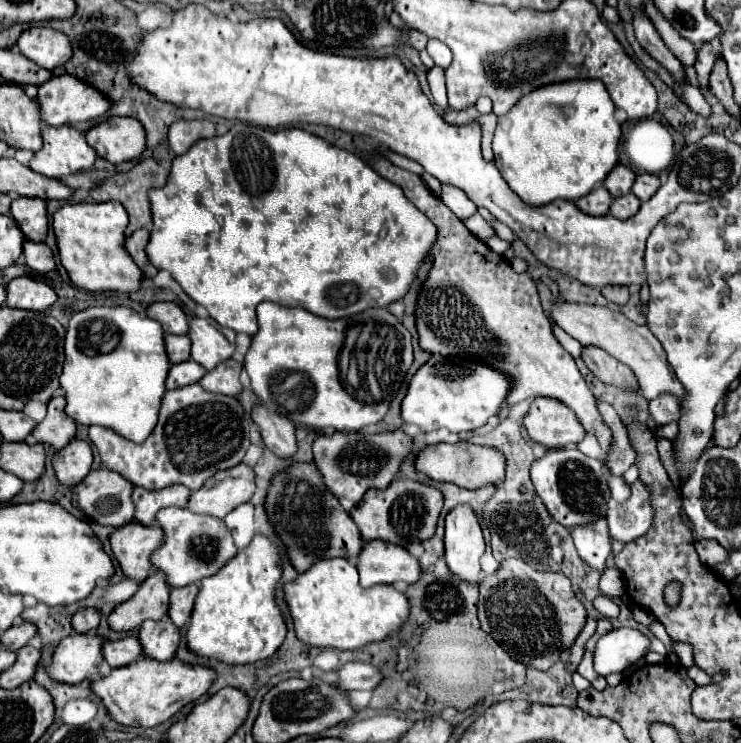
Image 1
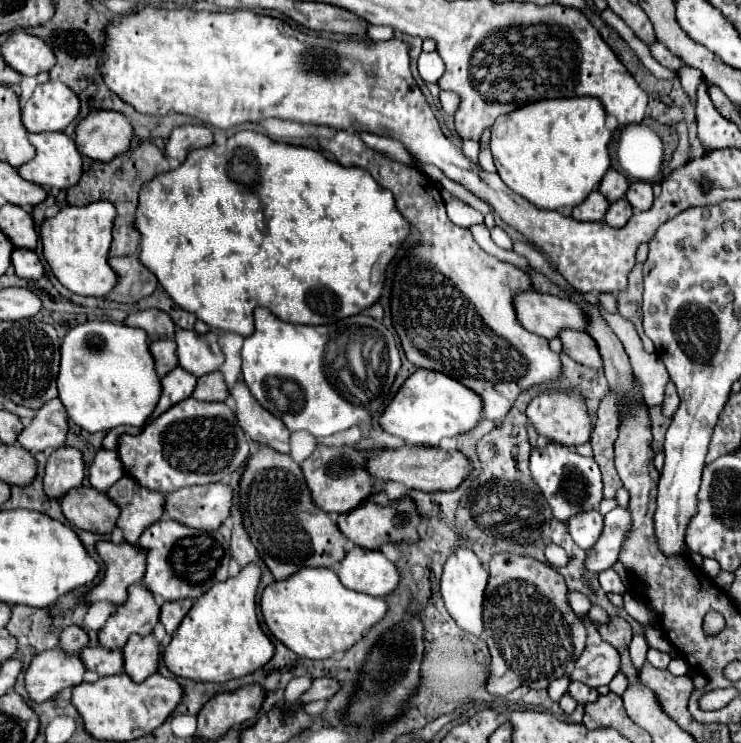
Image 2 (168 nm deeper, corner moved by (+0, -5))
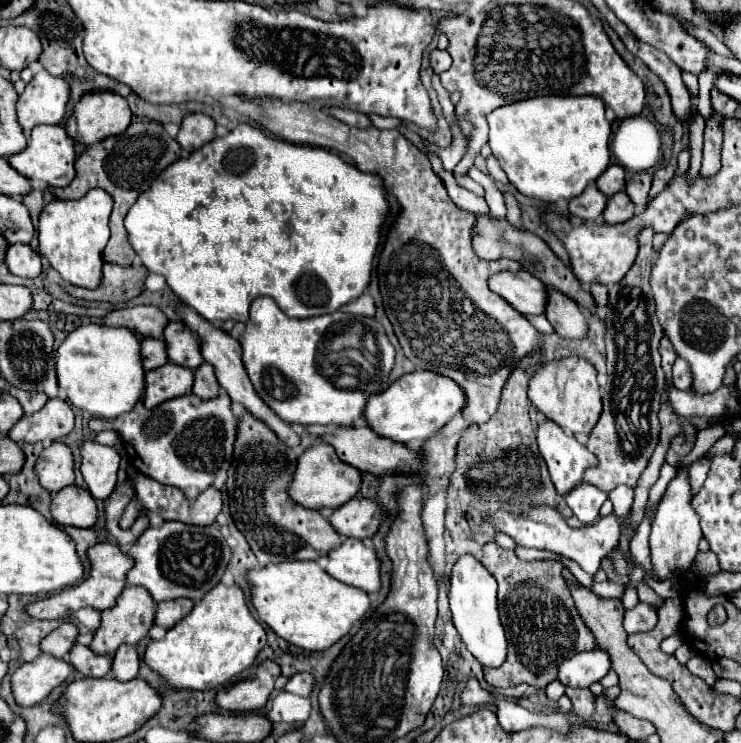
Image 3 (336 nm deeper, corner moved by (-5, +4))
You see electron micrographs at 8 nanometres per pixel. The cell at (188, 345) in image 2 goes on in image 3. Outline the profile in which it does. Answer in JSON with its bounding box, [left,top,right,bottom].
[163,321,203,371]

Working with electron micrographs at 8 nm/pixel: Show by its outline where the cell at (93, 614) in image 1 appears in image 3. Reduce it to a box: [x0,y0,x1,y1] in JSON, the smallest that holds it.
[41,623,79,659]

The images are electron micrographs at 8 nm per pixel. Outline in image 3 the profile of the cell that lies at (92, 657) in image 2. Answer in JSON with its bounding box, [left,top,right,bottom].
[69,645,111,677]

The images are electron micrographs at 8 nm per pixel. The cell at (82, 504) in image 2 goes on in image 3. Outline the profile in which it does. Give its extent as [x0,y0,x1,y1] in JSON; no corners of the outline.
[51,485,99,527]

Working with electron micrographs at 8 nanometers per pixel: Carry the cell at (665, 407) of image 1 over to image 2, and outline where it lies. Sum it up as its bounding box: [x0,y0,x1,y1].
[662,380,678,416]

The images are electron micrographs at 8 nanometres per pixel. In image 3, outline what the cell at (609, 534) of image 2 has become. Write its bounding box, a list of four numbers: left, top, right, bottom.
[487,505,621,575]

